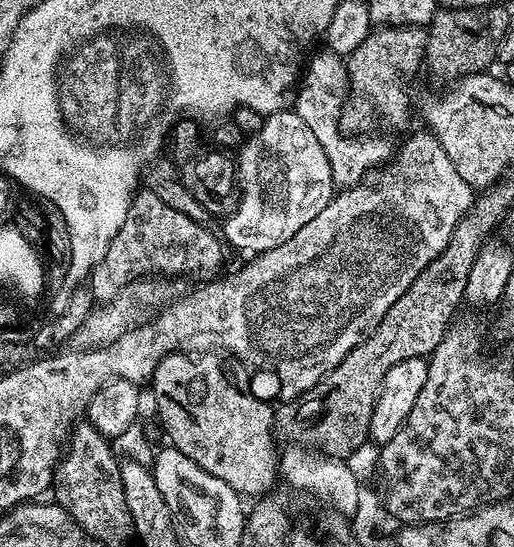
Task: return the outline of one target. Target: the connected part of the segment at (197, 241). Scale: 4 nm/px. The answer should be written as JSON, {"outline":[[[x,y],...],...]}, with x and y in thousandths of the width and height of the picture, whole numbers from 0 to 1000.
{"outline":[[[278,346],[263,353],[241,410],[233,410],[226,431],[210,446],[210,461],[202,461],[171,503],[171,528],[185,554],[220,550],[255,517],[300,505],[288,501],[300,501],[305,494],[317,494],[327,501],[323,505],[405,499],[409,470],[420,470],[424,461],[409,452],[412,442],[401,417],[366,402],[358,388],[327,380],[327,373],[319,373],[319,366],[311,366],[311,358],[294,347]]]}

